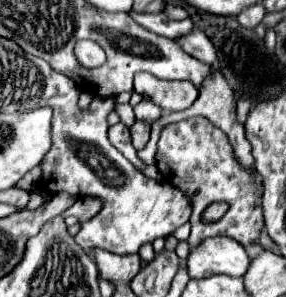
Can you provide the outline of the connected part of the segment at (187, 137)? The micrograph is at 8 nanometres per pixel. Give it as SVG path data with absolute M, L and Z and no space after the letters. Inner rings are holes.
M189 118L177 124L163 128L157 148L157 168L167 182L177 186L191 200L191 236L189 246L195 248L207 236L229 236L243 244L245 248L255 244L259 234L265 228L263 208L261 208L261 190L255 186L255 168L243 168L233 154L233 148L207 118ZM211 202L227 202L227 214L215 224L203 224L201 214Z

